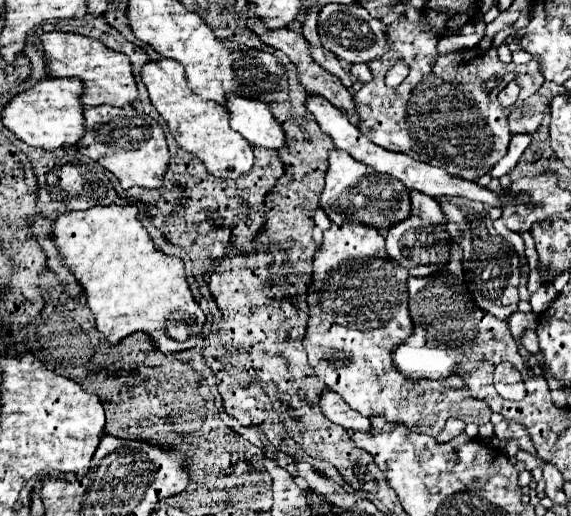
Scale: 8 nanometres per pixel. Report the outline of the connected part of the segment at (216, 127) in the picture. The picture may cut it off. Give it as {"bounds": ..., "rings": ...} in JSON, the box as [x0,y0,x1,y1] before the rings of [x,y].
{"bounds":[142,57,254,179],"rings":[[[166,57],[148,61],[142,67],[142,83],[148,89],[150,103],[166,121],[178,145],[184,151],[196,155],[214,177],[236,179],[244,173],[250,173],[254,165],[254,153],[250,143],[242,135],[230,129],[224,105],[218,105],[214,101],[204,101],[198,95],[194,95],[190,87],[186,87],[186,77],[178,61]]]}

